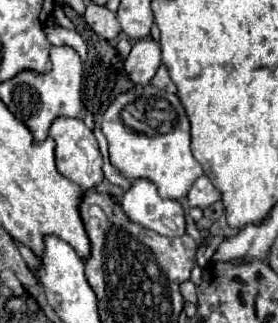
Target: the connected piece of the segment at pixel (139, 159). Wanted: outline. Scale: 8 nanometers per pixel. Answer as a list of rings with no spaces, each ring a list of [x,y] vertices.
[[[137,85],[131,91],[119,95],[119,99],[115,99],[115,103],[111,103],[111,107],[105,111],[101,121],[101,131],[109,141],[111,163],[129,179],[151,179],[163,199],[183,199],[189,193],[193,181],[203,175],[203,167],[191,153],[189,127],[191,125],[179,97],[167,91],[159,91],[153,85]]]

